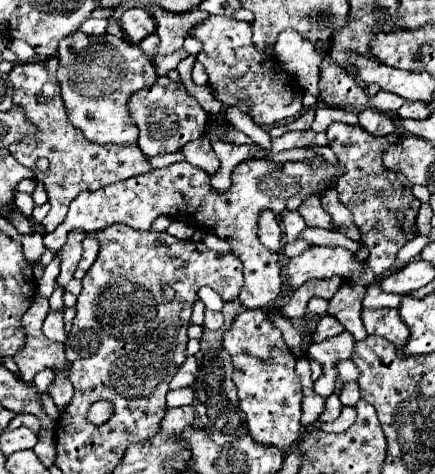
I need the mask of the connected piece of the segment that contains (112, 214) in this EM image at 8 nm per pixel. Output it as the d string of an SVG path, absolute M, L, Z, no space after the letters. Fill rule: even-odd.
M247 159L239 163L231 175L233 185L221 197L211 197L213 193L209 185L209 175L199 171L199 167L191 167L189 163L175 163L163 169L155 169L151 175L131 177L113 185L107 185L103 191L83 191L71 203L67 219L57 227L53 233L45 233L45 247L53 249L55 253L63 247L65 237L73 229L83 229L87 233L101 231L109 225L123 223L137 231L149 231L151 223L159 215L171 215L177 221L183 221L203 233L215 233L217 237L225 239L231 245L231 251L243 263L245 275L245 291L239 293L241 305L247 309L261 309L267 307L281 291L281 269L279 269L279 255L269 251L261 245L257 231L257 217L263 207L271 211L285 211L297 209L305 199L313 195L321 195L331 187L331 183L345 173L343 167L331 165L323 159L321 163L313 161L293 161L285 165L277 165L273 161L253 161Z

